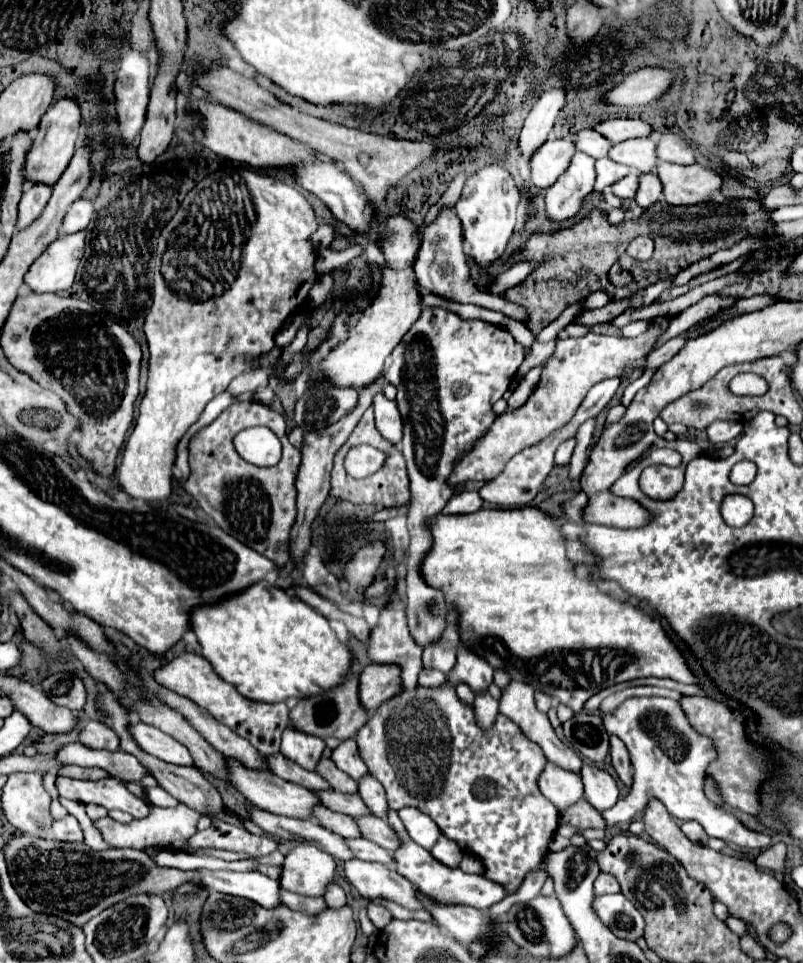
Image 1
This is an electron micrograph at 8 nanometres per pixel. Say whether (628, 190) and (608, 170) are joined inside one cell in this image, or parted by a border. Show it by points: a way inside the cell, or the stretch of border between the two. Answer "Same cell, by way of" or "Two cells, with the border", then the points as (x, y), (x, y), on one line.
Two cells, with the border (609, 190), (615, 182), (627, 176), (629, 172), (632, 172), (632, 169)

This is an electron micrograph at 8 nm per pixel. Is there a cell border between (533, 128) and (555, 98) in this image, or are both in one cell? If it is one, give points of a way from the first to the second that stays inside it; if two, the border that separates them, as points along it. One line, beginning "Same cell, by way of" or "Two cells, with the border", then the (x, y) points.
Same cell, by way of (542, 112)

